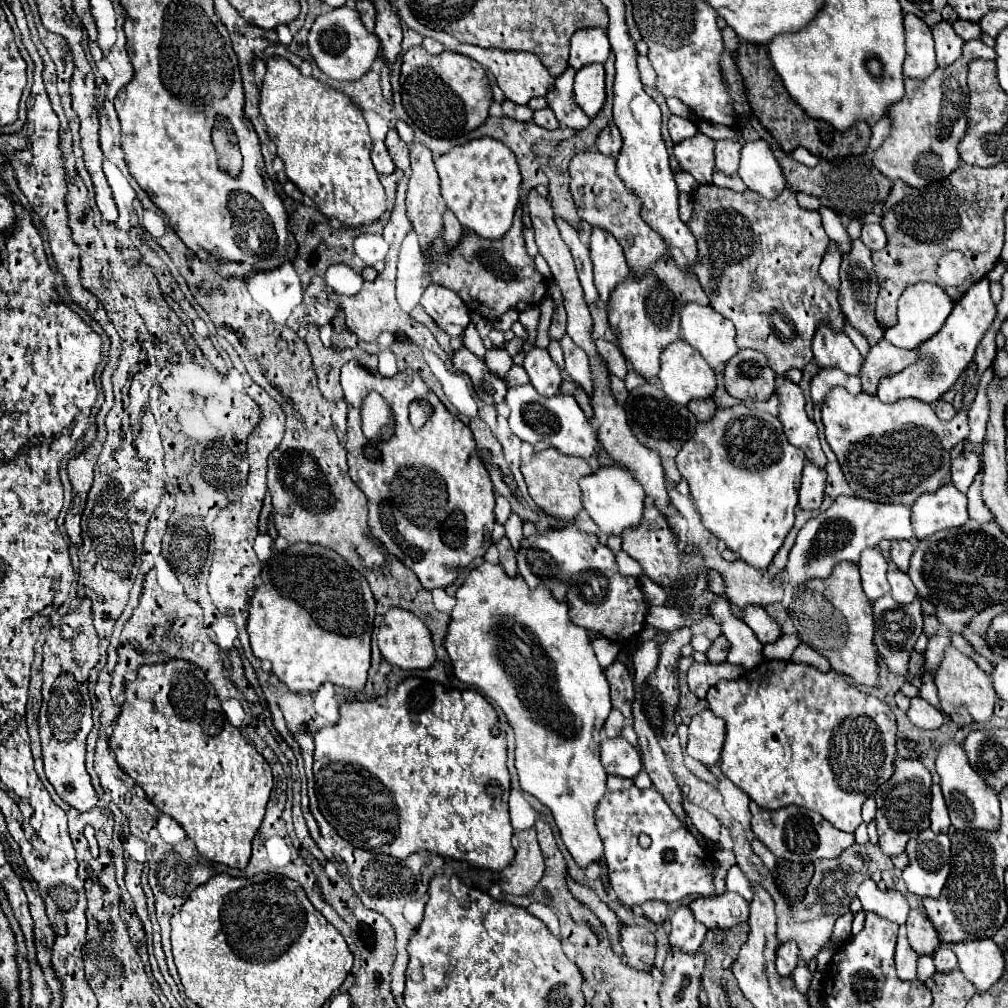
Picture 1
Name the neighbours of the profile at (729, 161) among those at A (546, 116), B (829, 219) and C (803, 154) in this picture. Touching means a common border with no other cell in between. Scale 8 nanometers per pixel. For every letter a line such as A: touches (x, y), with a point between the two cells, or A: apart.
A: apart
B: apart
C: apart

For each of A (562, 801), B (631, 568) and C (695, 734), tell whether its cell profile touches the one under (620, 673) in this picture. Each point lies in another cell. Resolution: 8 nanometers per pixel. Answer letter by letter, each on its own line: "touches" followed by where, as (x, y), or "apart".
A: touches (609, 689)
B: apart
C: apart

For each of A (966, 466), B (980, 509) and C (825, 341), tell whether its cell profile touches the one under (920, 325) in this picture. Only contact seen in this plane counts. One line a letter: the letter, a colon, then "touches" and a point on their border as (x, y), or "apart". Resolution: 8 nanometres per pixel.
A: apart
B: apart
C: apart

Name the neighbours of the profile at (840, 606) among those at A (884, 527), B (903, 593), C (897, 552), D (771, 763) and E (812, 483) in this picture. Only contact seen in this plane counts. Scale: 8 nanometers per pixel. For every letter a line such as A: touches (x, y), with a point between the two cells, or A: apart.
A: touches (829, 575)
B: apart
C: apart
D: touches (846, 677)
E: apart

